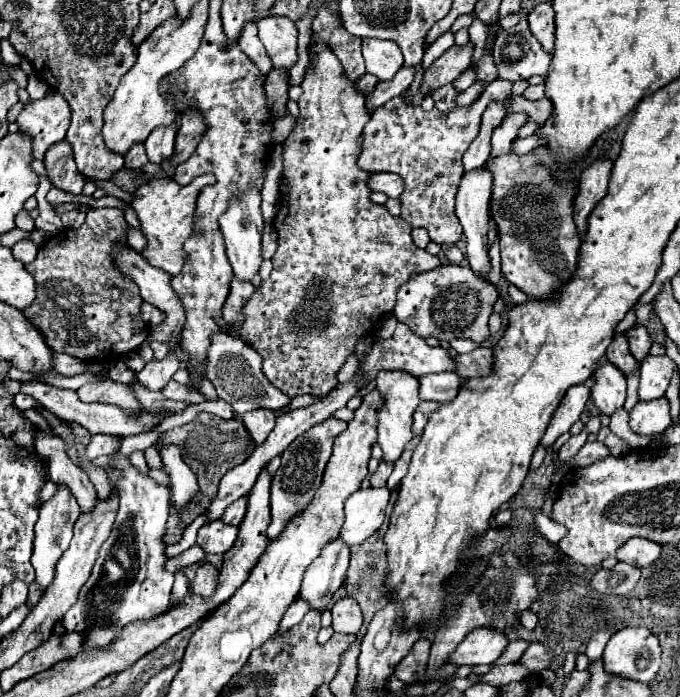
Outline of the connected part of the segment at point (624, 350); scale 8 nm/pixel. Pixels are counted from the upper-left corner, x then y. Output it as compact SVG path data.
M615 334L613 342L607 348L607 358L609 362L613 362L613 366L617 366L625 376L639 370L639 362L629 354L629 346L627 346L627 338L623 334Z

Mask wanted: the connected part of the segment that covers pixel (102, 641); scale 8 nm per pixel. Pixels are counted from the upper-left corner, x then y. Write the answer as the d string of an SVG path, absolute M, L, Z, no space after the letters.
M129 458L111 462L123 476L117 482L119 512L109 538L99 550L99 558L91 570L91 578L81 586L77 602L65 612L63 626L67 632L77 632L85 638L83 652L109 648L123 628L137 620L151 620L167 612L173 574L165 570L167 562L167 518L169 518L169 488L159 486L153 478L139 474Z

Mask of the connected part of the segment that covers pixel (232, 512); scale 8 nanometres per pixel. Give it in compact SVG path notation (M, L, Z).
M239 498L239 500L233 502L231 506L227 506L227 510L225 510L223 516L221 516L221 522L225 522L225 524L233 524L233 526L239 526L239 522L243 520L245 508L247 508L247 498Z

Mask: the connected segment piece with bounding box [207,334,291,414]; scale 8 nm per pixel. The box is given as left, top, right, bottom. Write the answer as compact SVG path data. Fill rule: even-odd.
M215 334L215 338L211 338L207 378L213 382L219 398L227 400L233 406L235 414L245 414L253 408L279 410L291 402L281 390L275 390L275 386L263 378L261 356L247 342L231 338L229 334Z

